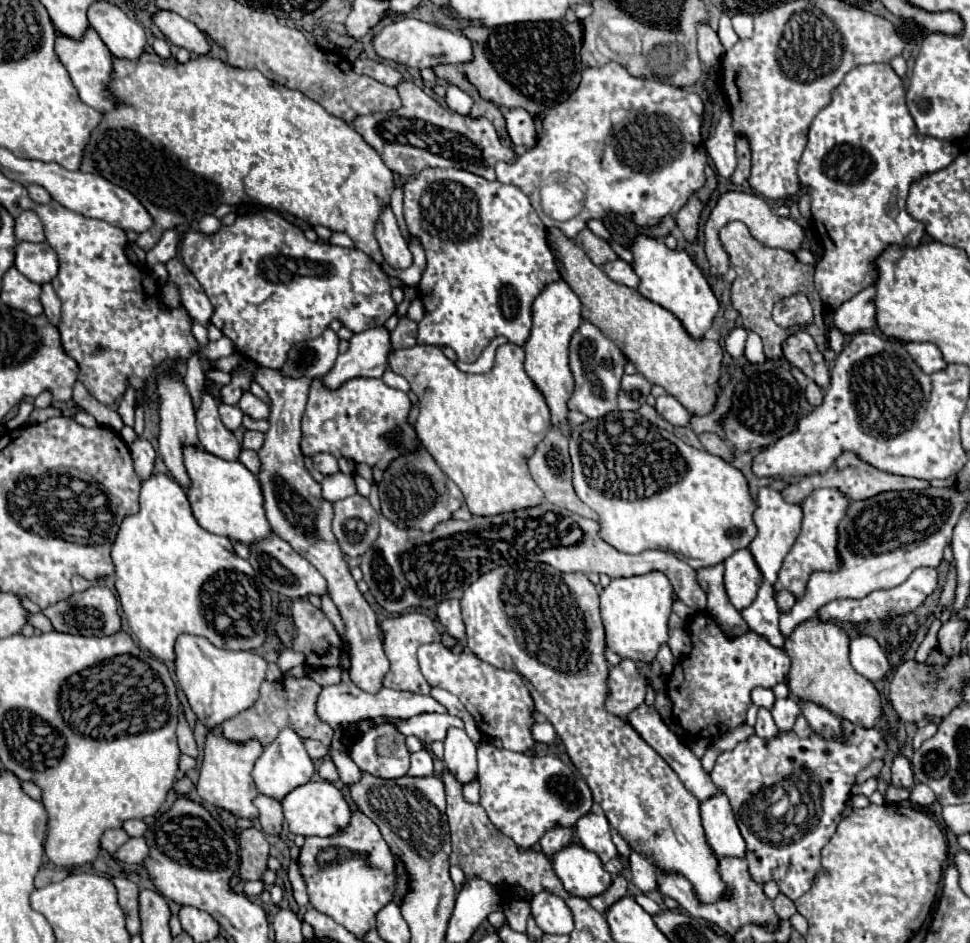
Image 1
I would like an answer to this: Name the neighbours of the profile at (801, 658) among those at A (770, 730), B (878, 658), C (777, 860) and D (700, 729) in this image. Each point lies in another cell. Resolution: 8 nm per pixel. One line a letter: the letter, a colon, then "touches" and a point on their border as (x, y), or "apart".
A: apart
B: touches (852, 666)
C: touches (858, 725)
D: touches (790, 663)

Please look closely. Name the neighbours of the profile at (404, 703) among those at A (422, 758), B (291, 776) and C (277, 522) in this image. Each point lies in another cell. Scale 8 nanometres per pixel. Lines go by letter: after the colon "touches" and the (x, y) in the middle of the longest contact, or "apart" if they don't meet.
A: apart
B: apart
C: touches (355, 683)

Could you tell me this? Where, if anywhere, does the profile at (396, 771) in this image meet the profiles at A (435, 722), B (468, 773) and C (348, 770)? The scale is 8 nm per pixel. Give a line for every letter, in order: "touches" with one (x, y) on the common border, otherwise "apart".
A: touches (399, 732)
B: apart
C: touches (354, 762)

